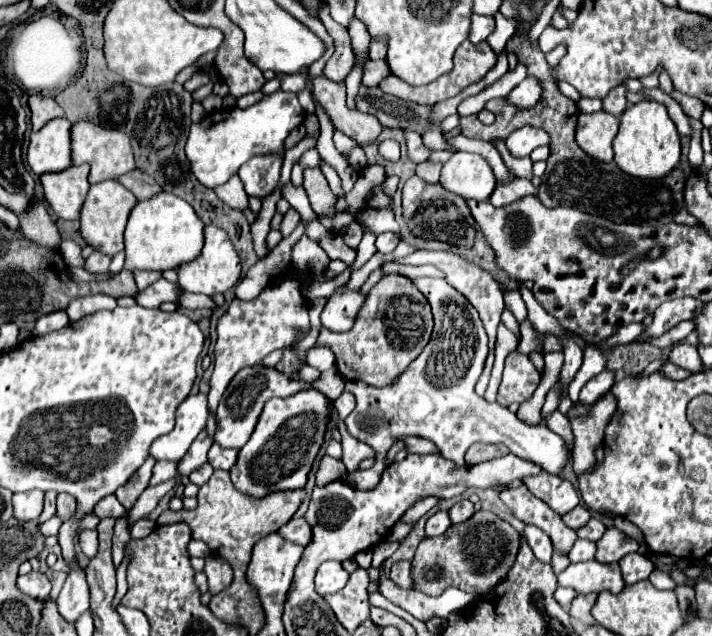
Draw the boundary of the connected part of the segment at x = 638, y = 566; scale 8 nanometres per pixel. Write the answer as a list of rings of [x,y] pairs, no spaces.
[[[628,553],[620,559],[620,569],[622,569],[622,577],[628,585],[636,583],[636,581],[642,581],[642,579],[648,579],[648,575],[652,573],[654,569],[654,563],[642,555],[642,553]]]

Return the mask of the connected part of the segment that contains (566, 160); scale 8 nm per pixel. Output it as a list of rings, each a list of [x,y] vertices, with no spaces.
[[[514,35],[510,37],[508,51],[516,51],[518,59],[528,65],[528,75],[536,75],[538,79],[544,79],[544,93],[536,107],[530,107],[528,111],[516,111],[514,107],[508,107],[504,99],[490,99],[486,103],[486,109],[496,115],[496,121],[490,127],[484,127],[480,131],[480,137],[484,141],[496,141],[506,139],[512,131],[530,125],[540,127],[550,135],[550,159],[548,169],[544,173],[544,183],[540,185],[538,199],[546,207],[576,207],[580,211],[588,211],[592,215],[600,215],[604,219],[612,219],[616,223],[634,223],[634,225],[666,225],[672,223],[674,215],[684,207],[682,191],[684,191],[684,177],[688,169],[684,165],[674,167],[664,179],[640,179],[626,175],[616,163],[602,165],[594,161],[590,155],[586,155],[578,143],[574,141],[574,129],[576,129],[576,115],[578,107],[572,99],[564,97],[552,75],[548,75],[548,63],[544,59],[544,53],[538,49],[538,45],[530,45],[526,41],[526,35]]]

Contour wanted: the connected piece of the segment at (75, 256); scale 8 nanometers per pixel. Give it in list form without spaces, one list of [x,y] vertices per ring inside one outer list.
[[[63,240],[59,251],[67,266],[84,267],[86,259],[82,257],[82,249],[75,241]]]

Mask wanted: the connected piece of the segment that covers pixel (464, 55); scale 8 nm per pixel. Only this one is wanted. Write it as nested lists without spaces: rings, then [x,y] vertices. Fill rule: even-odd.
[[[464,41],[456,53],[454,53],[454,69],[440,75],[434,83],[428,83],[428,85],[422,85],[422,87],[412,87],[396,77],[386,77],[382,83],[380,83],[380,89],[384,93],[390,93],[390,95],[396,95],[398,99],[404,99],[404,101],[412,101],[412,103],[418,103],[418,105],[434,105],[438,101],[444,101],[444,99],[450,99],[454,95],[458,95],[460,91],[464,91],[468,85],[472,83],[478,83],[484,79],[484,75],[496,65],[496,53],[488,47],[486,41],[478,43],[480,47],[476,47],[474,43],[470,41]]]

